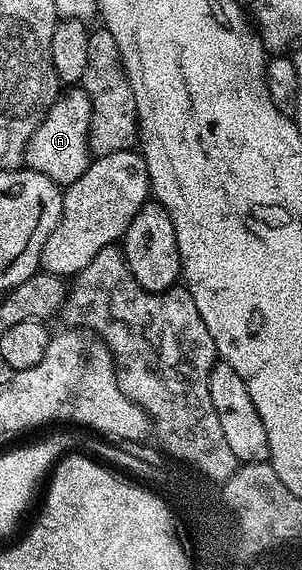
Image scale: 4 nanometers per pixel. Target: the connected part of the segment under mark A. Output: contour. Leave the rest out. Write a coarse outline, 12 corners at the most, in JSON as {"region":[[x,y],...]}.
{"region":[[70,87],[26,144],[59,187],[89,167],[91,103]]}

